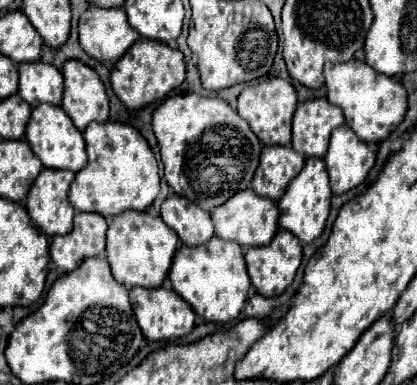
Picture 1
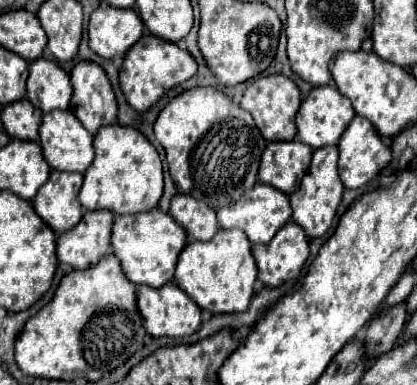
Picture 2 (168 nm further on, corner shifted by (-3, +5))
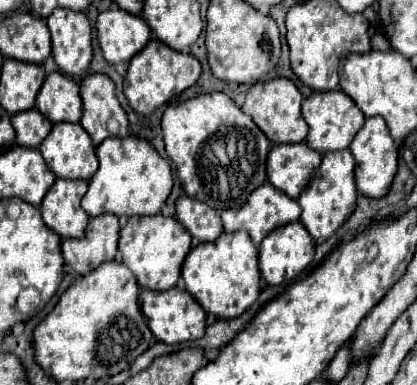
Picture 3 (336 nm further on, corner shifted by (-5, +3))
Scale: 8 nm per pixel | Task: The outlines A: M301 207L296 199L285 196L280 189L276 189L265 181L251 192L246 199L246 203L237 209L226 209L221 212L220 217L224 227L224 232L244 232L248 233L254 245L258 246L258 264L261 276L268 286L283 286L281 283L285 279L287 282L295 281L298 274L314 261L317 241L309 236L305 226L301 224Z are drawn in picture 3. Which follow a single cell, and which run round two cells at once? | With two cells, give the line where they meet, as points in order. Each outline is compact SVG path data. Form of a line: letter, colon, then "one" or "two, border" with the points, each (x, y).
A: two, border (299, 220), (292, 220), (275, 228), (258, 246)

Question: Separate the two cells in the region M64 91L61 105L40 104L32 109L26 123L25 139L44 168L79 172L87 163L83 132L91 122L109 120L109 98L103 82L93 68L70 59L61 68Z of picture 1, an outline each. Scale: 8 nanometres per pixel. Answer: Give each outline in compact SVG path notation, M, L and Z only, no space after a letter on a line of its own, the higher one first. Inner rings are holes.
M70 59L61 68L64 91L61 108L83 133L91 122L109 120L109 98L103 82L93 68Z
M47 103L36 105L36 108L32 109L28 123L26 123L24 138L44 168L70 170L76 173L87 163L83 133L80 133L80 130L74 126L61 105Z

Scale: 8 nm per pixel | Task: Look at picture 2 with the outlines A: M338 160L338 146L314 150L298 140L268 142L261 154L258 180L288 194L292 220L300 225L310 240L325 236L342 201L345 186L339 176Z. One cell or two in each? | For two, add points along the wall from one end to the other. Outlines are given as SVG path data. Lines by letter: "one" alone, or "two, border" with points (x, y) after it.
A: two, border (314, 150), (301, 182), (292, 193), (288, 194)

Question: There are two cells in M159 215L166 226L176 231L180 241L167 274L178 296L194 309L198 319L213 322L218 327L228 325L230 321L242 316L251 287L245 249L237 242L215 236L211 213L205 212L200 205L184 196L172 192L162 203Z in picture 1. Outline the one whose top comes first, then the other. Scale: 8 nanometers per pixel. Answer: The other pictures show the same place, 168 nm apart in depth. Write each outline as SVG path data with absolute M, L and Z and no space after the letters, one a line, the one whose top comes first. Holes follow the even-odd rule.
M173 192L162 203L159 215L166 226L176 231L180 244L200 246L215 235L211 213Z
M215 235L200 246L180 244L167 278L178 296L194 309L198 319L213 322L215 326L220 327L242 316L251 287L244 250L237 242L223 240Z

